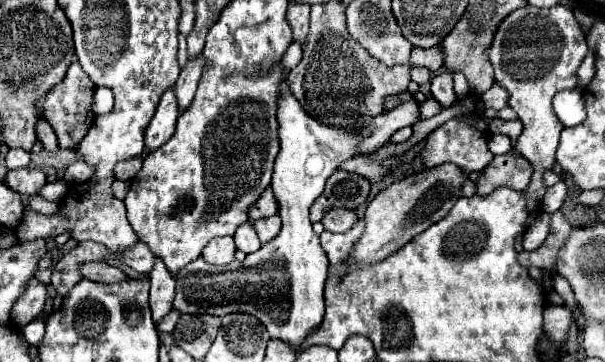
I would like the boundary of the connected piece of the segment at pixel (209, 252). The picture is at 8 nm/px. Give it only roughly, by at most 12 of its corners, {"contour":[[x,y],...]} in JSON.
{"contour":[[231,236],[213,238],[203,258],[211,264],[229,264],[235,258]]}

